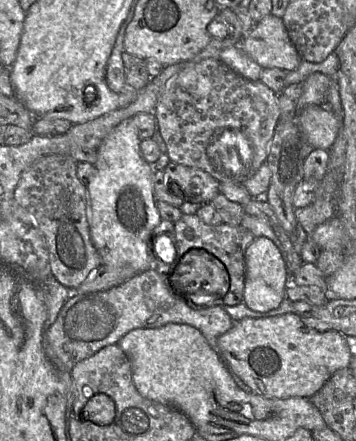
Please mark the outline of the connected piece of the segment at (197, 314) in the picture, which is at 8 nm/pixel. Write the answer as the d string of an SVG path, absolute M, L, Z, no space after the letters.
M153 269L106 291L89 294L72 293L54 324L45 331L45 353L59 370L71 372L78 362L93 356L108 345L116 344L131 330L160 328L169 323L189 324L197 328L225 364L236 385L243 391L252 393L230 369L217 344L218 338L228 332L235 321L221 306L191 308L171 286L167 287L161 275Z

